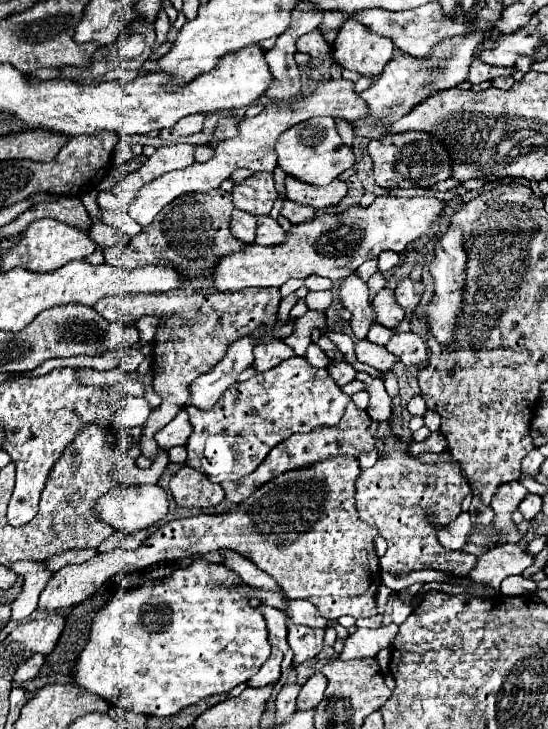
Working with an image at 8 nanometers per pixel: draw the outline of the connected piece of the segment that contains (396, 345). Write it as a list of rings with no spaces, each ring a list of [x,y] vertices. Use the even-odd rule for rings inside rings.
[[[396,332],[392,336],[392,340],[386,344],[386,348],[400,358],[400,362],[404,362],[406,366],[422,366],[428,358],[426,358],[426,344],[420,336],[412,334],[412,332]]]

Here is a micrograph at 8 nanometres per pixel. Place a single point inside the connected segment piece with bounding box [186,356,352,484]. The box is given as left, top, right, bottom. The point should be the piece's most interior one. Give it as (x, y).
(228, 441)

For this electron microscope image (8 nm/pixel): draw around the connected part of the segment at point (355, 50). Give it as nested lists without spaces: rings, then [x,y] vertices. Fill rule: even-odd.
[[[348,18],[334,42],[332,58],[346,70],[374,78],[382,74],[382,68],[392,58],[392,50],[390,38],[372,34],[354,18]]]

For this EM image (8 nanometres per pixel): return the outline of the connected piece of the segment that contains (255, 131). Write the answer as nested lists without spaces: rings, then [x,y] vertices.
[[[328,80],[324,84],[320,84],[310,96],[298,98],[296,102],[290,104],[268,104],[258,116],[254,118],[242,118],[240,122],[240,134],[234,138],[226,138],[222,140],[216,148],[214,148],[214,158],[210,162],[204,164],[194,164],[190,168],[182,168],[182,170],[174,170],[164,174],[162,178],[156,178],[154,182],[142,186],[142,190],[138,190],[134,202],[130,202],[128,214],[132,220],[136,220],[140,226],[148,226],[154,216],[166,206],[170,204],[174,198],[188,194],[188,192],[208,192],[220,186],[222,180],[230,178],[230,174],[236,168],[250,168],[252,172],[274,172],[276,168],[276,152],[274,152],[274,144],[278,140],[278,136],[292,128],[294,124],[300,124],[308,118],[314,116],[330,116],[330,118],[342,118],[348,122],[354,122],[358,118],[362,118],[368,112],[368,106],[364,104],[364,100],[354,92],[354,84],[348,80]]]

